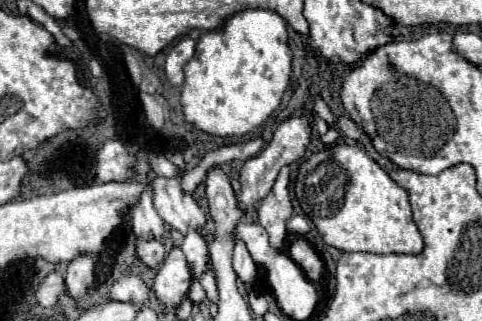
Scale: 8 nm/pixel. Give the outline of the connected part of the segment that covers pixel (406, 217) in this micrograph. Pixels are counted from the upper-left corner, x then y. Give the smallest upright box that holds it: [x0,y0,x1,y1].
[295,146,423,254]

